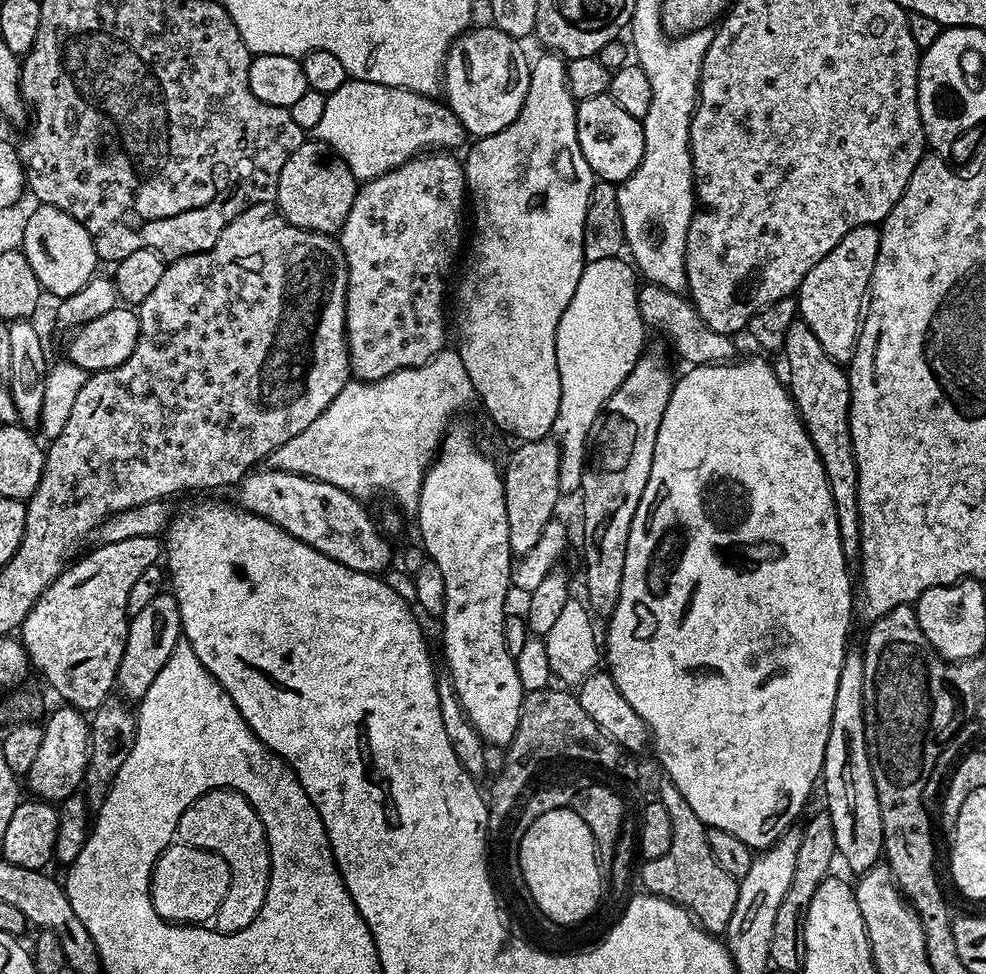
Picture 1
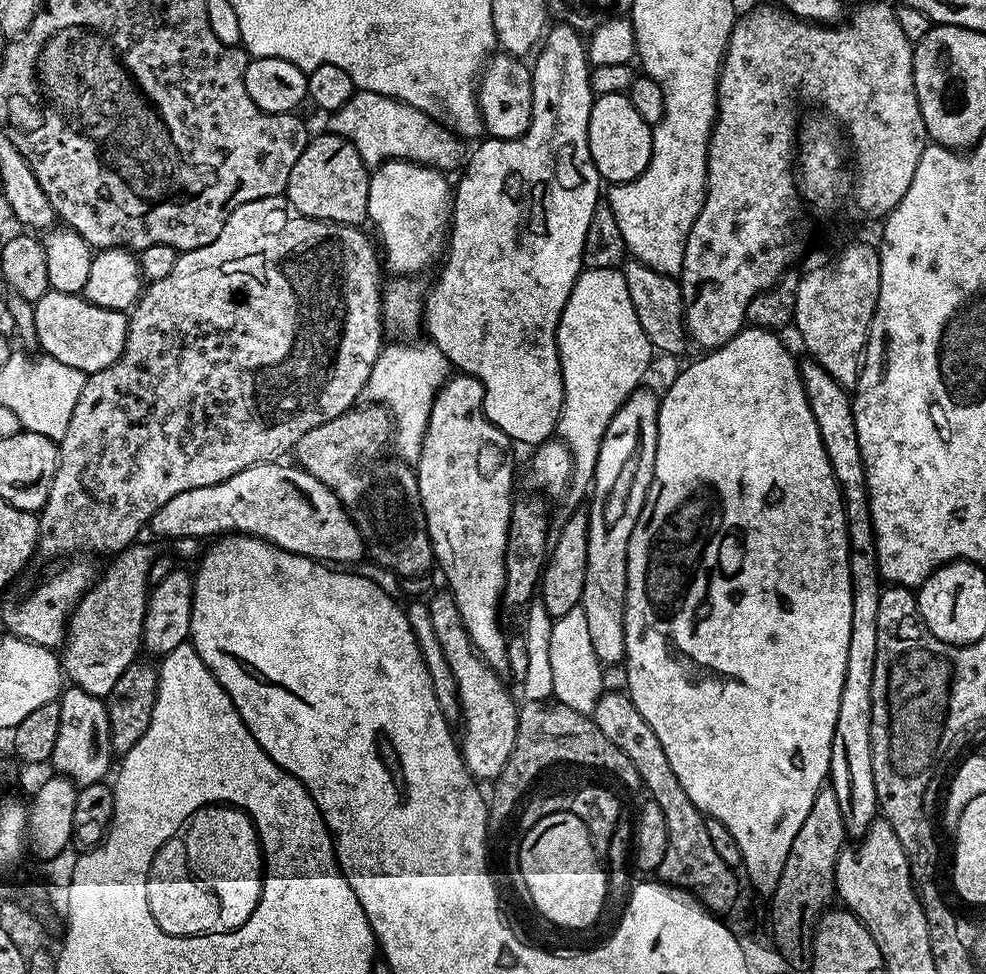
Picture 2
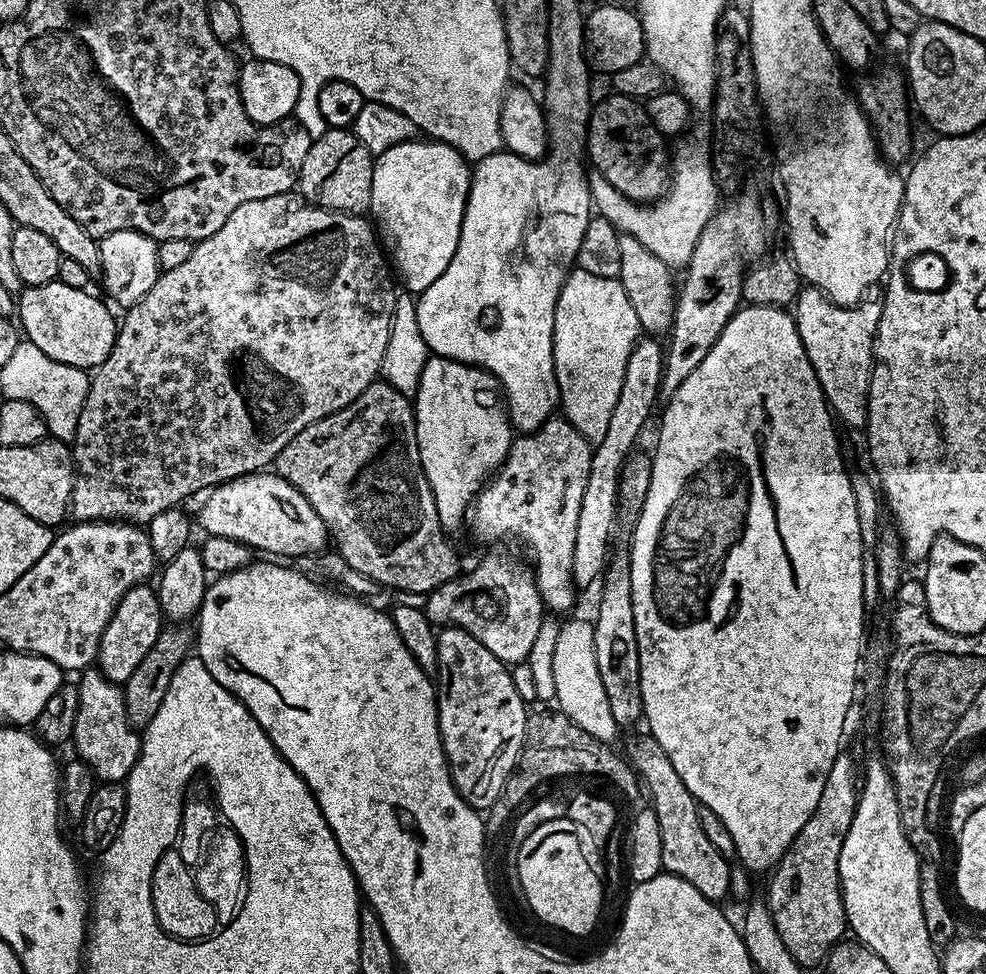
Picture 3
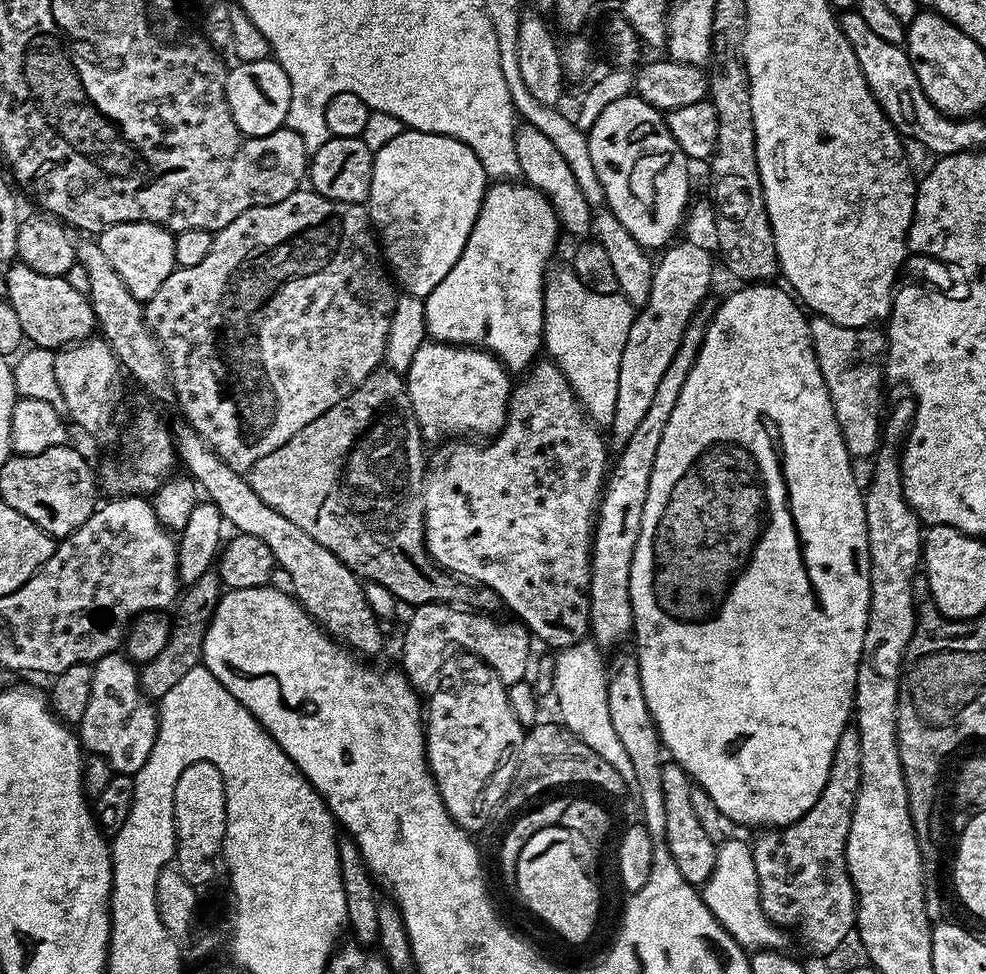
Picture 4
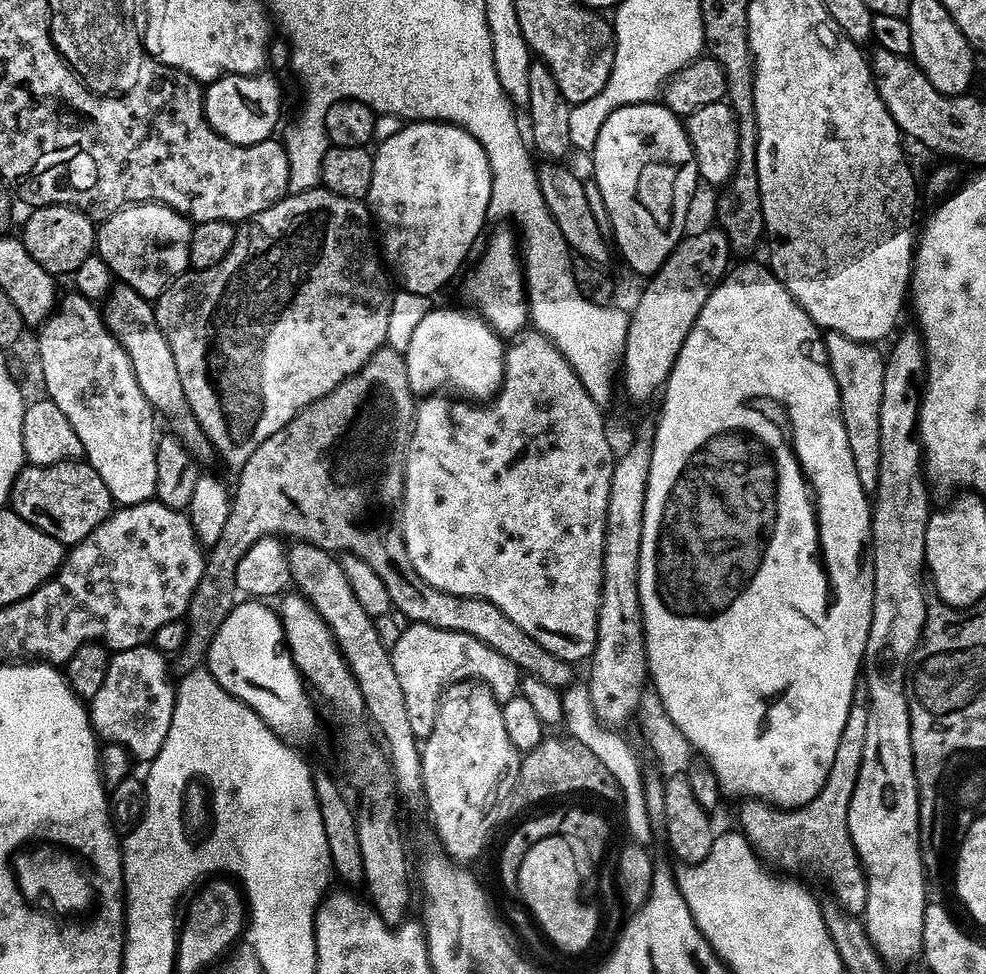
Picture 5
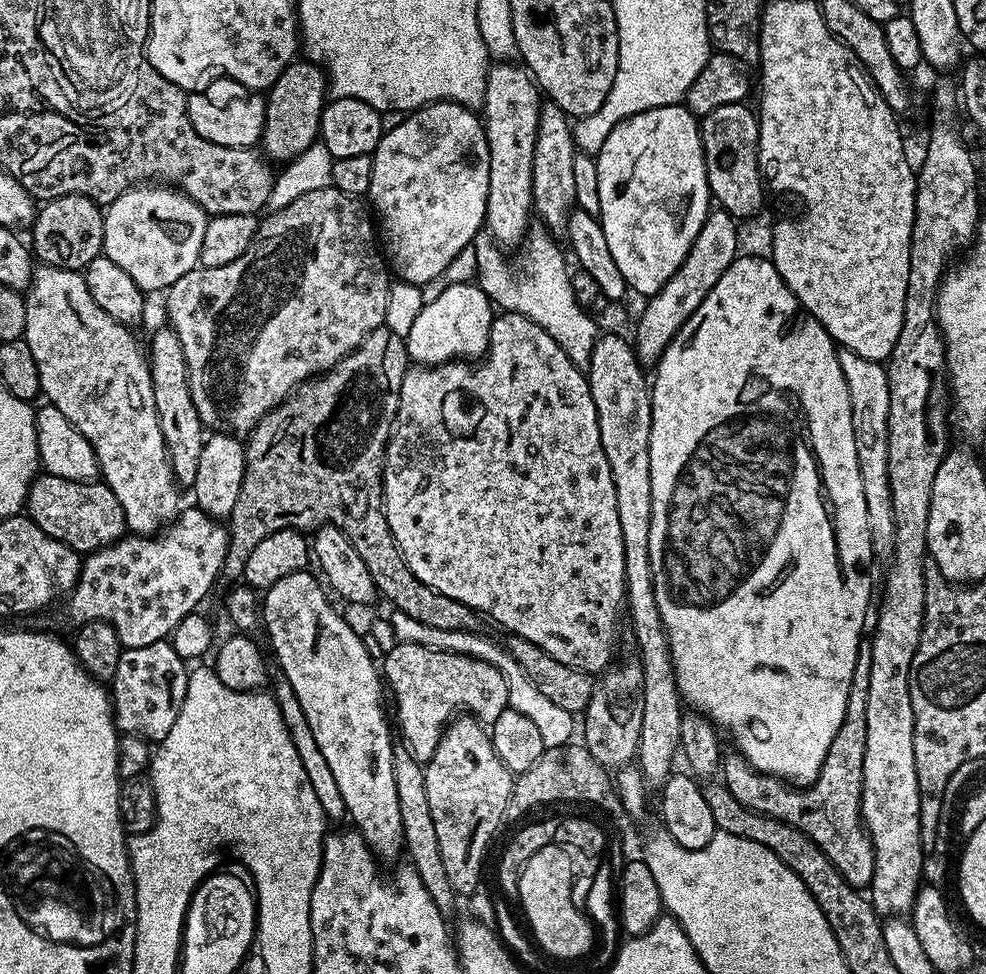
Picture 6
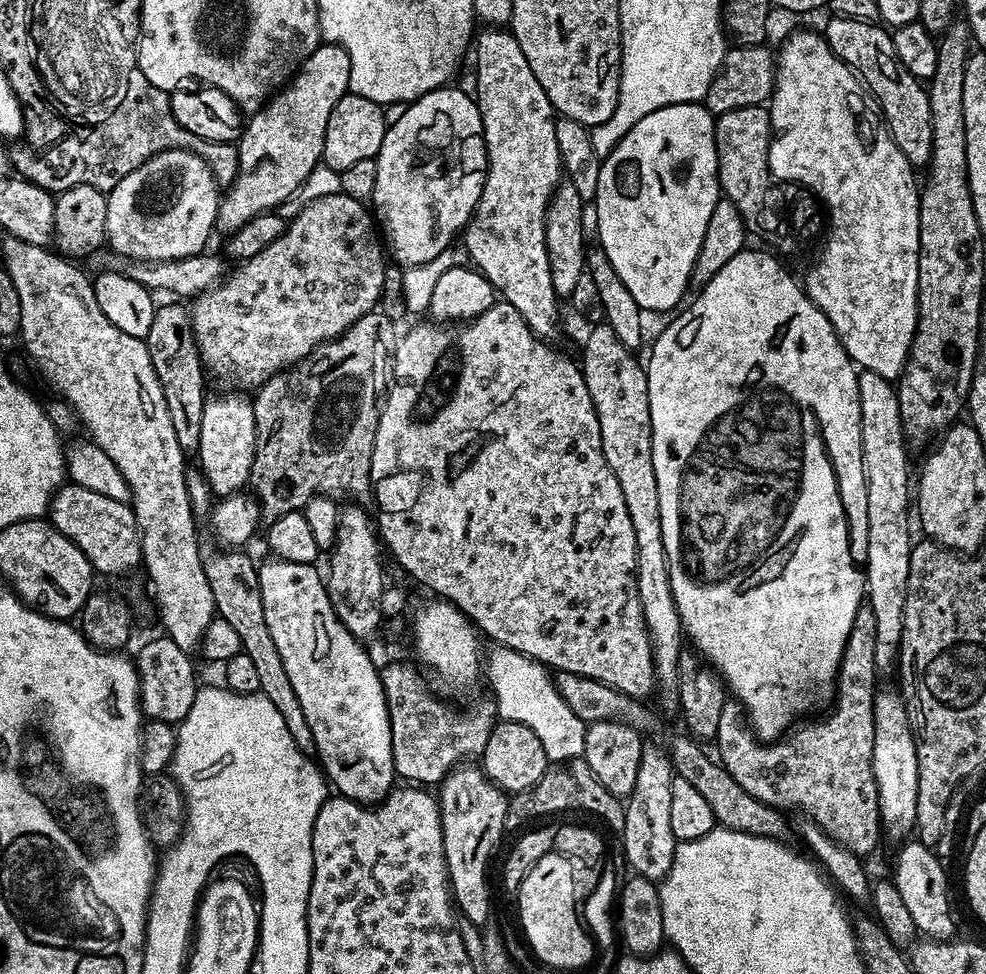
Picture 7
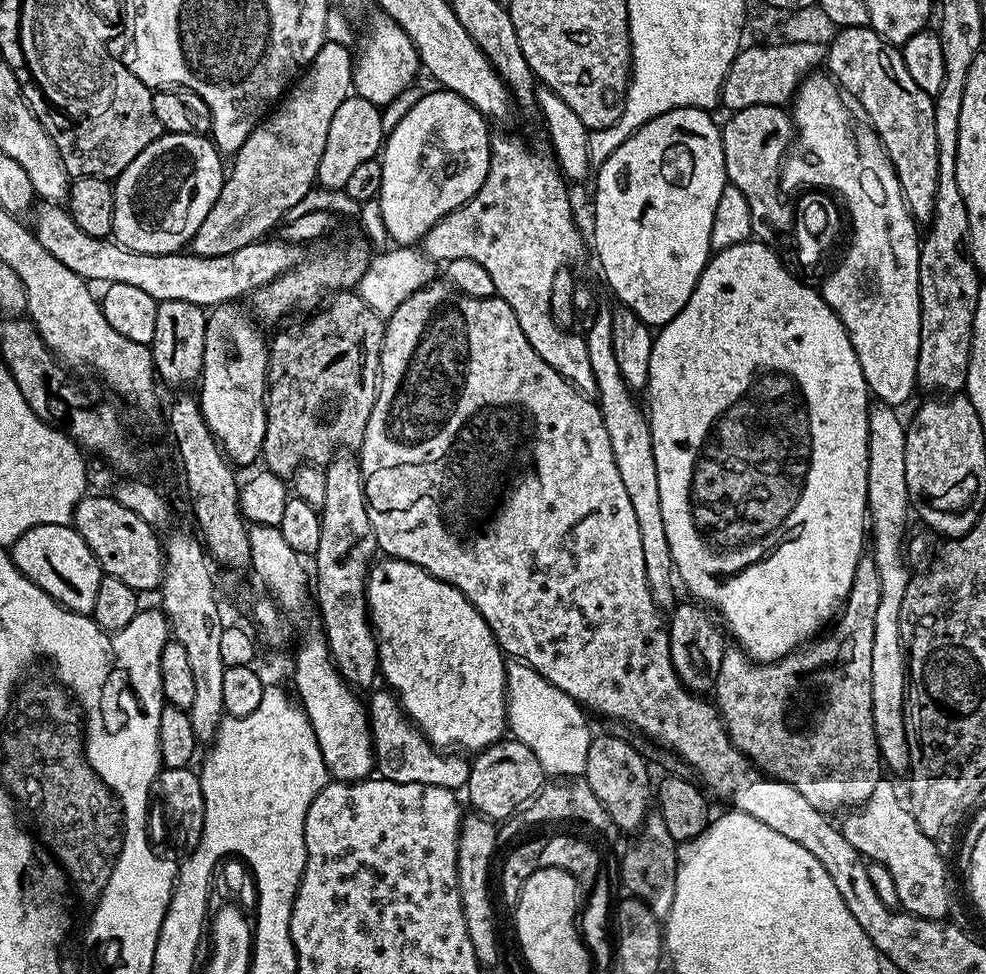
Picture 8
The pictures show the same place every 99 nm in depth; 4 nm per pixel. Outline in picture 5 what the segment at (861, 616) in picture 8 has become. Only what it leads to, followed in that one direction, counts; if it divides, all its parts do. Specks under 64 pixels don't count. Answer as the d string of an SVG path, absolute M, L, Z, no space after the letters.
M857 690L852 695L850 714L846 718L846 726L842 730L842 738L838 738L838 751L834 753L834 766L830 766L830 774L822 786L822 790L810 802L800 808L777 808L764 800L744 798L740 804L739 831L748 839L748 845L760 857L765 865L784 874L800 874L796 872L813 872L828 883L831 899L841 908L853 914L863 913L866 906L866 890L868 879L864 876L864 867L856 853L854 842L850 838L848 815L850 814L850 798L854 794L854 786L858 782L858 774L862 766L862 750L866 746L866 722L868 721L868 693Z

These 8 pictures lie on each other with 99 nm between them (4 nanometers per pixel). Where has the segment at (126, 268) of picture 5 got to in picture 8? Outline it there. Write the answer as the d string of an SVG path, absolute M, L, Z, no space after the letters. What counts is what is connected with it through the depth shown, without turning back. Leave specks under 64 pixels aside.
M164 132L157 140L150 142L150 146L146 146L146 150L142 150L142 154L138 154L138 158L134 158L134 162L130 162L130 166L126 166L126 170L122 170L122 174L116 177L112 193L114 194L114 226L112 227L112 236L116 243L122 245L123 248L129 248L135 252L142 254L170 254L171 252L179 252L187 249L192 243L194 234L202 222L206 219L206 214L210 214L210 206L214 206L214 202L218 198L218 194L224 185L226 175L226 164L222 161L222 153L215 143L207 135L198 132Z

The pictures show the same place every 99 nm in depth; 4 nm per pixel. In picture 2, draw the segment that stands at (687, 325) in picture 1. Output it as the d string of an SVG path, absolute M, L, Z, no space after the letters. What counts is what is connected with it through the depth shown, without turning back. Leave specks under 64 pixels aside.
M628 262L622 268L626 278L626 290L630 290L630 302L634 302L634 314L638 314L638 323L642 326L642 334L652 343L657 353L665 352L668 356L680 356L690 348L688 328L684 325L684 299L680 293L677 277L658 274L658 270L650 270L650 266Z

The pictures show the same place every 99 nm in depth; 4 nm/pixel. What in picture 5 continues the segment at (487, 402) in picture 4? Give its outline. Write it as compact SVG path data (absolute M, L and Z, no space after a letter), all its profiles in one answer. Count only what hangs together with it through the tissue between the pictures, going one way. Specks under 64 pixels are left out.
M429 307L422 322L418 322L417 328L414 329L414 335L410 337L410 346L406 346L403 354L410 390L417 397L423 398L447 390L472 402L487 402L502 386L505 341L482 317L476 315L475 311L464 308Z

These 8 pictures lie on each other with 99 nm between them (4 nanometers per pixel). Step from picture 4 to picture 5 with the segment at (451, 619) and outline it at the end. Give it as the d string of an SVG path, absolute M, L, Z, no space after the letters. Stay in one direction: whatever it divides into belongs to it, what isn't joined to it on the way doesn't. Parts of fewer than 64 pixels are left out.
M409 623L396 641L391 641L390 651L394 662L394 674L402 685L406 701L406 715L417 738L430 734L436 721L436 711L445 688L459 680L481 680L503 706L507 700L518 695L522 688L522 673L510 658L498 654L486 642L478 642L470 634L454 630L442 630L429 624Z

